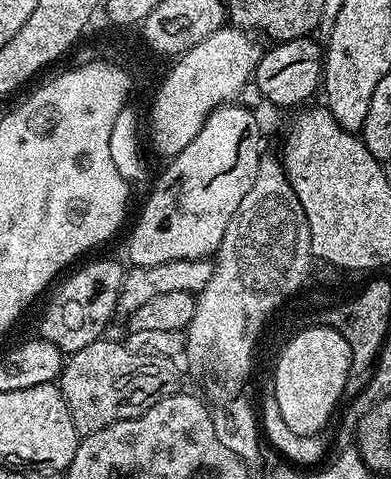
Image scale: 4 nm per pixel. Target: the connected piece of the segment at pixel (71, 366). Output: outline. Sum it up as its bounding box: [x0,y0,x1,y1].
[58,337,181,436]

